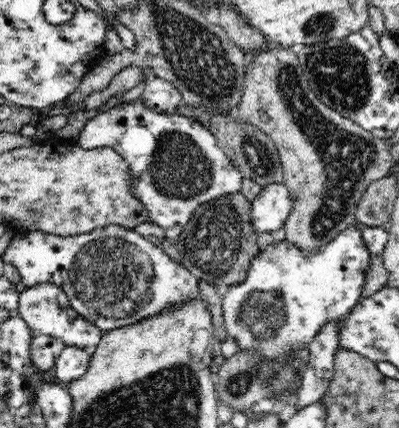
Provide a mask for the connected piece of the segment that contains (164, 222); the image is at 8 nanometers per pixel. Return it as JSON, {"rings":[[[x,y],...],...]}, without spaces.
{"rings":[[[141,97],[129,103],[117,103],[113,108],[99,112],[86,122],[80,132],[76,144],[83,150],[111,147],[128,162],[132,174],[132,194],[139,202],[143,202],[149,221],[161,226],[166,236],[172,239],[183,232],[200,204],[241,190],[242,174],[221,150],[209,129],[194,118],[179,113],[154,111],[143,103]]]}

